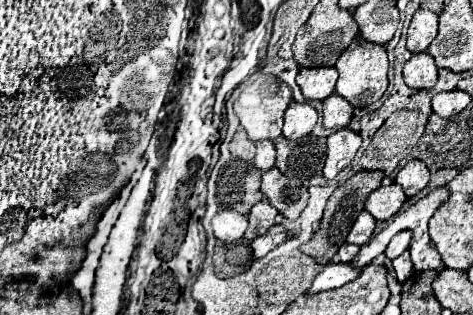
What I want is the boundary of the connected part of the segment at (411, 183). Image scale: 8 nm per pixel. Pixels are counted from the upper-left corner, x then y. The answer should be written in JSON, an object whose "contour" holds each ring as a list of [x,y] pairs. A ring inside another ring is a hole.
{"contour":[[[419,159],[407,161],[407,165],[395,177],[395,183],[403,187],[407,197],[413,197],[415,193],[419,193],[427,185],[427,181],[429,181],[429,169]]]}

